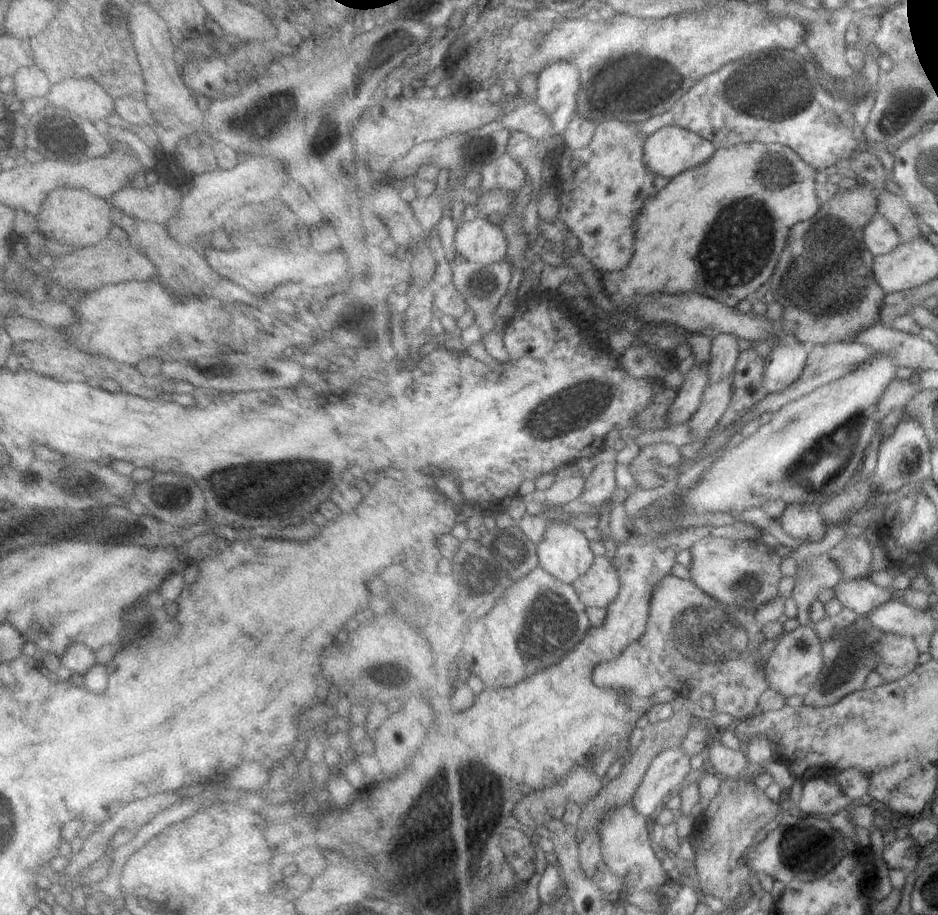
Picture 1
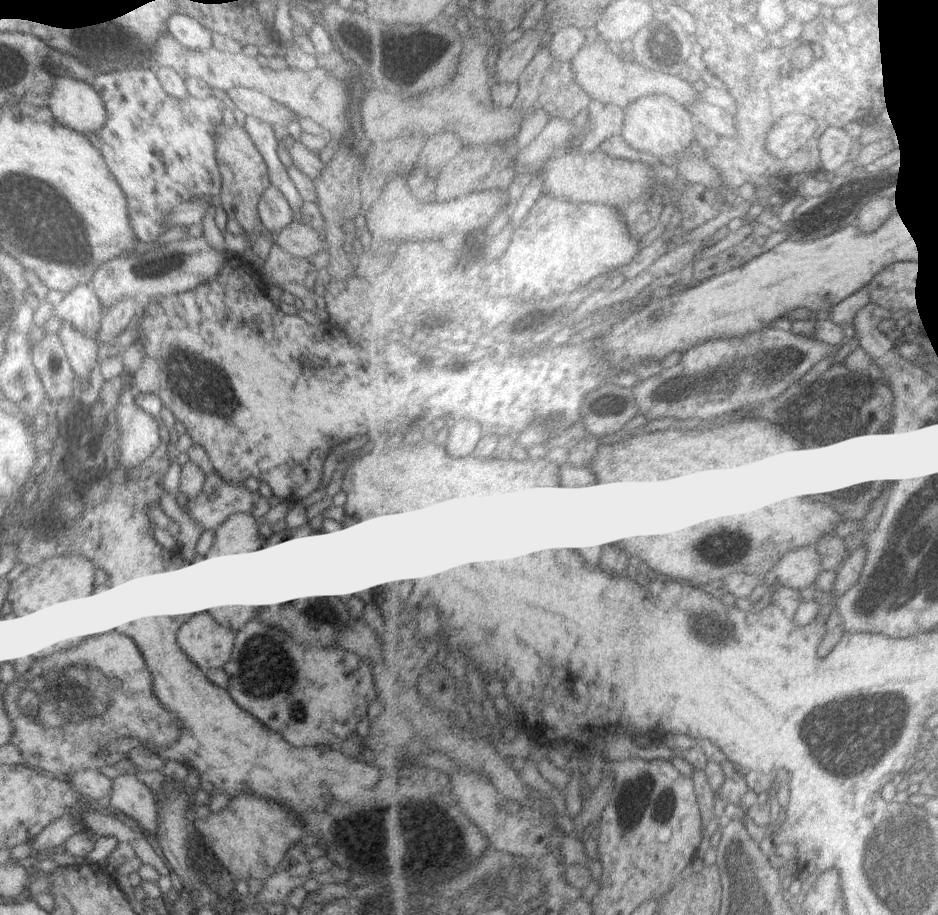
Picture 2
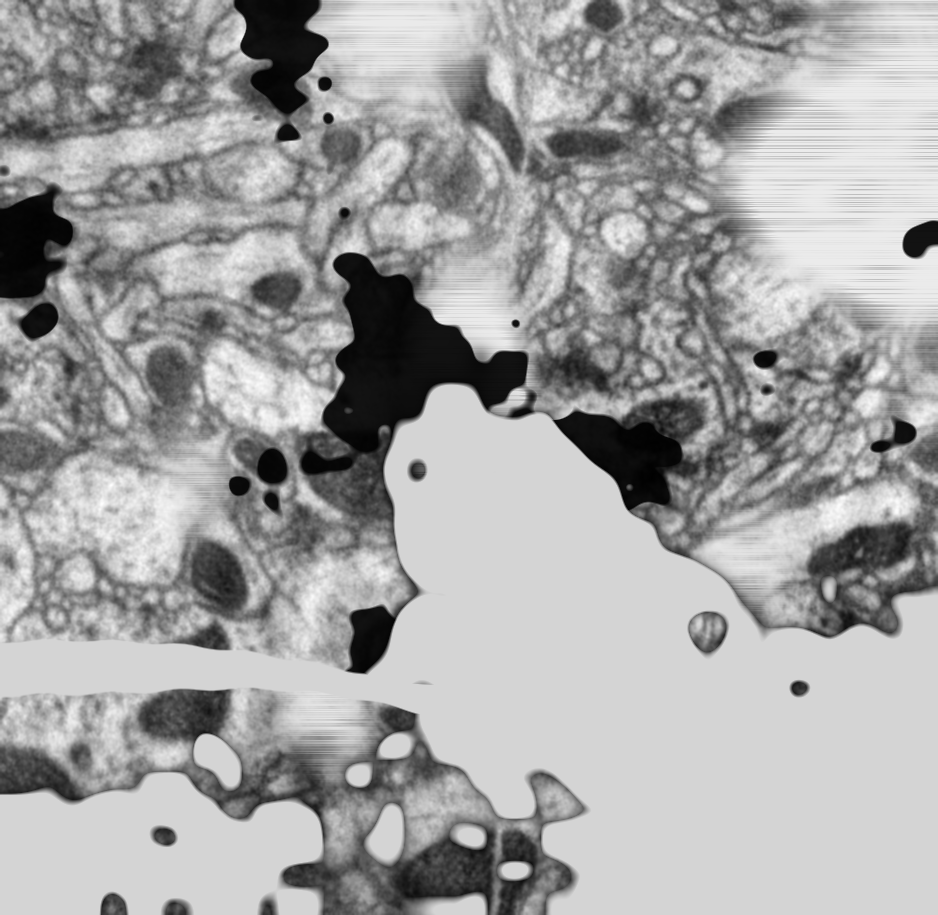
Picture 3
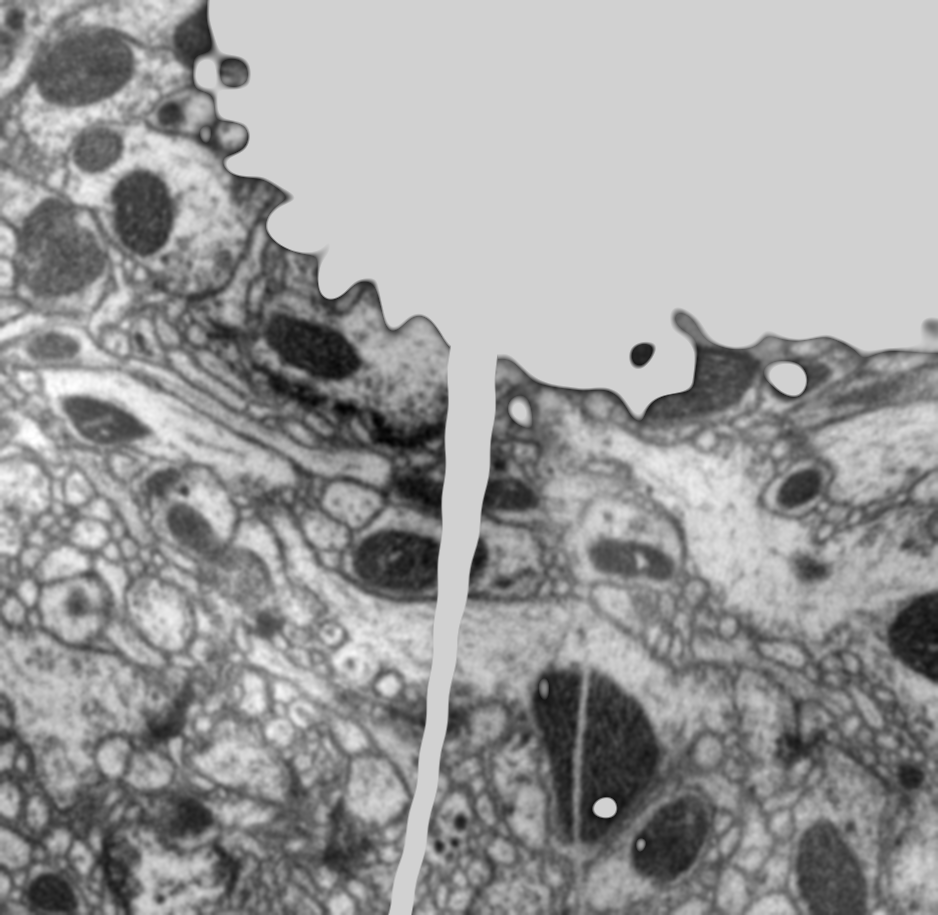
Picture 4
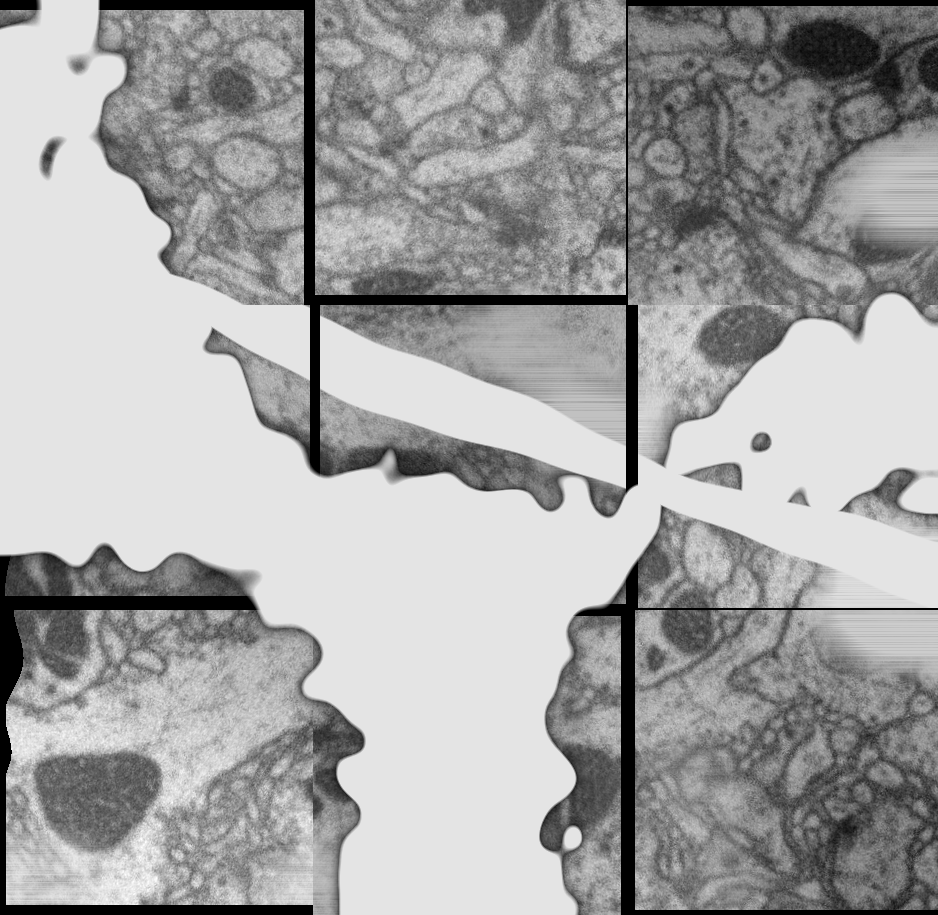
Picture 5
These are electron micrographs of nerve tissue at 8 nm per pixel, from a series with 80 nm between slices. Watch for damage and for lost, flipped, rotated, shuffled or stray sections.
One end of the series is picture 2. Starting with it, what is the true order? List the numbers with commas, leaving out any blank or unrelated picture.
2, 5, 1, 4, 3

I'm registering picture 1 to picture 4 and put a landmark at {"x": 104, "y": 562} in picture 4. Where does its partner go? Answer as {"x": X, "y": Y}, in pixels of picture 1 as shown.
{"x": 839, "y": 621}

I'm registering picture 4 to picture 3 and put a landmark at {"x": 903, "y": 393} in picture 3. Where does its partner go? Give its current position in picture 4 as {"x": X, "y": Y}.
{"x": 103, "y": 303}

